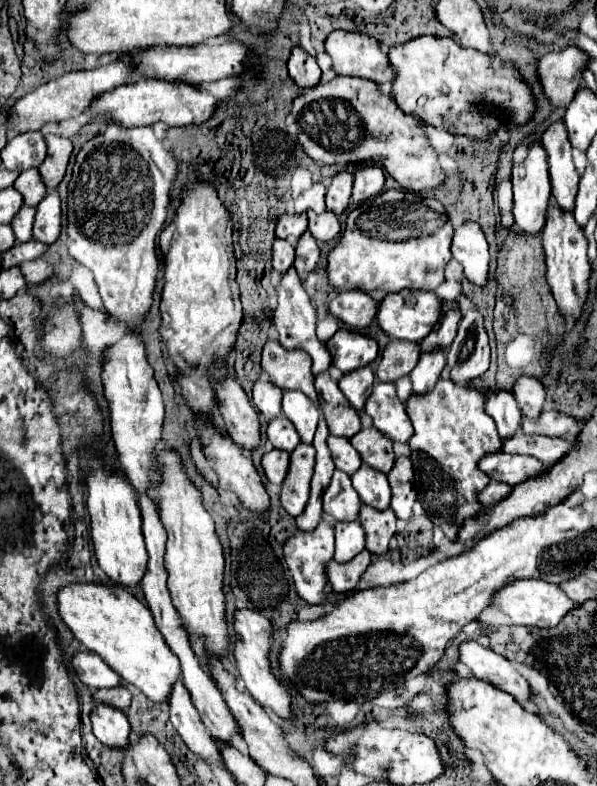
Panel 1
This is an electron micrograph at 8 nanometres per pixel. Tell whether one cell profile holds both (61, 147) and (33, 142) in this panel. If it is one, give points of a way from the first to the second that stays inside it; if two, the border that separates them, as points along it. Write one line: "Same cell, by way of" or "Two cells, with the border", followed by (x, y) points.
Two cells, with the border (38, 168), (44, 162), (47, 153), (47, 145), (44, 136)

